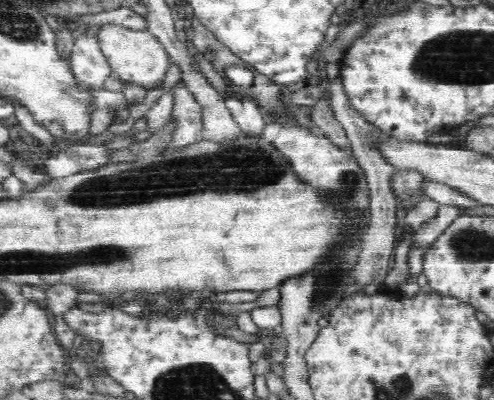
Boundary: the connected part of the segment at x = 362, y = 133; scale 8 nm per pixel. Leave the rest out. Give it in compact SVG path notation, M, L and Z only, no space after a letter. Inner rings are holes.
M337 75L330 83L329 88L331 91L330 105L332 106L335 118L342 124L345 129L348 140L350 141L350 148L353 149L355 160L359 162L363 168L363 176L368 182L370 188L370 203L371 203L371 216L370 223L366 228L366 234L362 238L362 252L359 255L356 267L352 270L350 276L354 278L354 283L363 288L367 284L375 284L382 286L383 280L390 271L389 262L391 262L391 254L393 248L397 246L395 240L395 227L397 226L397 219L400 216L399 206L392 191L392 176L395 167L387 163L385 155L375 147L377 142L389 138L388 134L375 125L365 120L365 116L361 115L359 111L353 108L347 99L347 93L343 89L343 81L341 76Z

